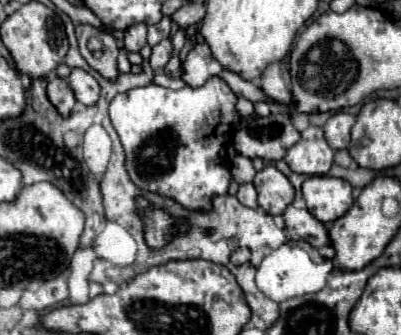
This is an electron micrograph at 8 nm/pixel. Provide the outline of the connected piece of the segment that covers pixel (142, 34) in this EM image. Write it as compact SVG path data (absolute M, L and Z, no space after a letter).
M139 23L125 31L125 51L141 51L141 47L147 43L147 25Z

